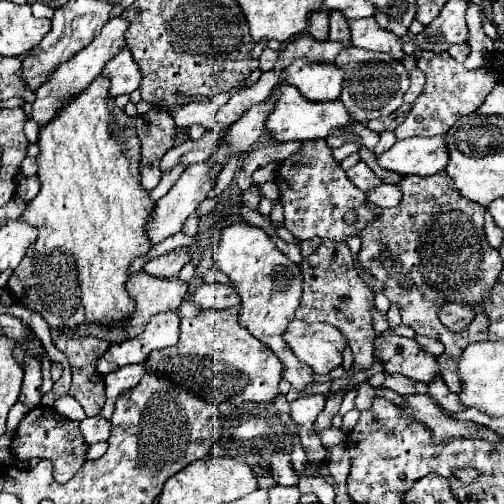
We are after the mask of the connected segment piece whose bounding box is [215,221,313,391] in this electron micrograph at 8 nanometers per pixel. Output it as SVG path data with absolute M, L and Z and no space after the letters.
M237 221L221 231L221 239L215 253L215 266L219 267L237 287L237 293L241 297L239 325L245 327L251 335L255 335L279 357L279 361L283 363L283 379L287 379L297 391L313 385L311 367L301 363L281 337L289 321L295 319L295 309L301 299L303 285L301 267L289 261L277 249L263 229L251 227L243 221Z

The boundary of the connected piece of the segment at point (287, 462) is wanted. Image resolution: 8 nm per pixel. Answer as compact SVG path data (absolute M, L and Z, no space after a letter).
M277 453L273 459L271 459L271 477L275 479L277 485L287 485L287 487L293 487L297 485L297 473L291 465L291 459L289 455L285 453Z

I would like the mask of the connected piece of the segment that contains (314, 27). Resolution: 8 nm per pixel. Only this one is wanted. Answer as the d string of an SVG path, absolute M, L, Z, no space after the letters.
M313 11L309 17L309 33L315 39L325 41L327 31L329 31L329 13L327 11Z

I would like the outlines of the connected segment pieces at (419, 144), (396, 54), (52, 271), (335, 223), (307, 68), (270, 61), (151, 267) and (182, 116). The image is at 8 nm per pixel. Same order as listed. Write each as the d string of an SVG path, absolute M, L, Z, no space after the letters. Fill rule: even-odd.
M409 137L377 157L379 167L399 175L435 175L447 165L443 137Z
M373 17L367 19L351 19L351 45L367 49L367 51L383 51L389 53L393 59L403 59L405 53L401 49L401 39L391 31L379 27Z
M97 75L85 91L71 97L49 123L41 125L37 145L37 177L41 181L41 189L27 203L21 217L31 227L39 229L39 237L27 247L23 261L9 277L7 291L11 295L31 295L31 309L41 313L49 323L55 347L63 351L71 363L73 383L69 395L79 399L87 415L97 415L105 403L105 383L101 375L97 375L95 363L111 343L95 337L69 339L55 329L67 325L75 327L83 321L95 321L103 325L119 323L125 319L125 315L133 313L133 301L123 285L129 277L129 263L151 249L143 225L155 203L151 203L147 191L139 187L139 139L135 135L135 119L125 115L123 109L115 107L113 99L109 97L109 79L105 75Z
M325 141L305 143L297 155L291 155L277 169L277 185L285 213L285 227L301 241L311 237L347 241L375 217L365 209L365 193L361 193L339 167L339 163L331 157L331 149ZM347 213L355 213L355 223L345 219Z
M301 57L283 71L283 77L311 101L333 101L341 93L343 69L335 63L319 63Z
M265 49L265 51L261 53L261 71L265 73L265 71L273 69L273 65L275 65L275 61L277 61L277 59L279 59L279 53L277 53L277 51Z
M177 249L177 251L171 251L167 255L161 255L157 259L151 259L143 267L143 273L159 277L159 279L171 279L171 277L177 277L181 267L185 263L189 263L189 259L191 259L191 255L187 249Z
M221 93L215 95L209 103L187 103L177 107L175 111L171 111L171 117L175 119L175 123L181 127L191 127L191 125L203 125L205 129L213 129L215 127L215 117L217 111L221 109L221 105L225 105L229 101L229 93Z

